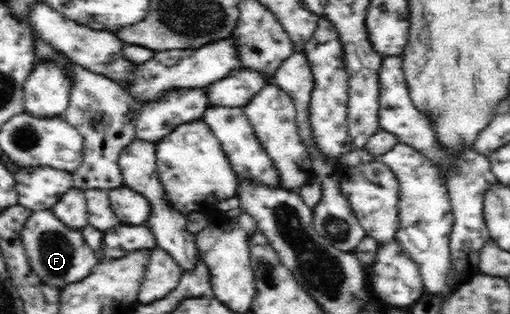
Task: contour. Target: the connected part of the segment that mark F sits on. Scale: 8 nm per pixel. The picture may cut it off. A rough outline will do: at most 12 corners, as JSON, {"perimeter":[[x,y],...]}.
{"perimeter":[[34,211],[20,239],[30,269],[62,290],[99,263],[80,230]]}

